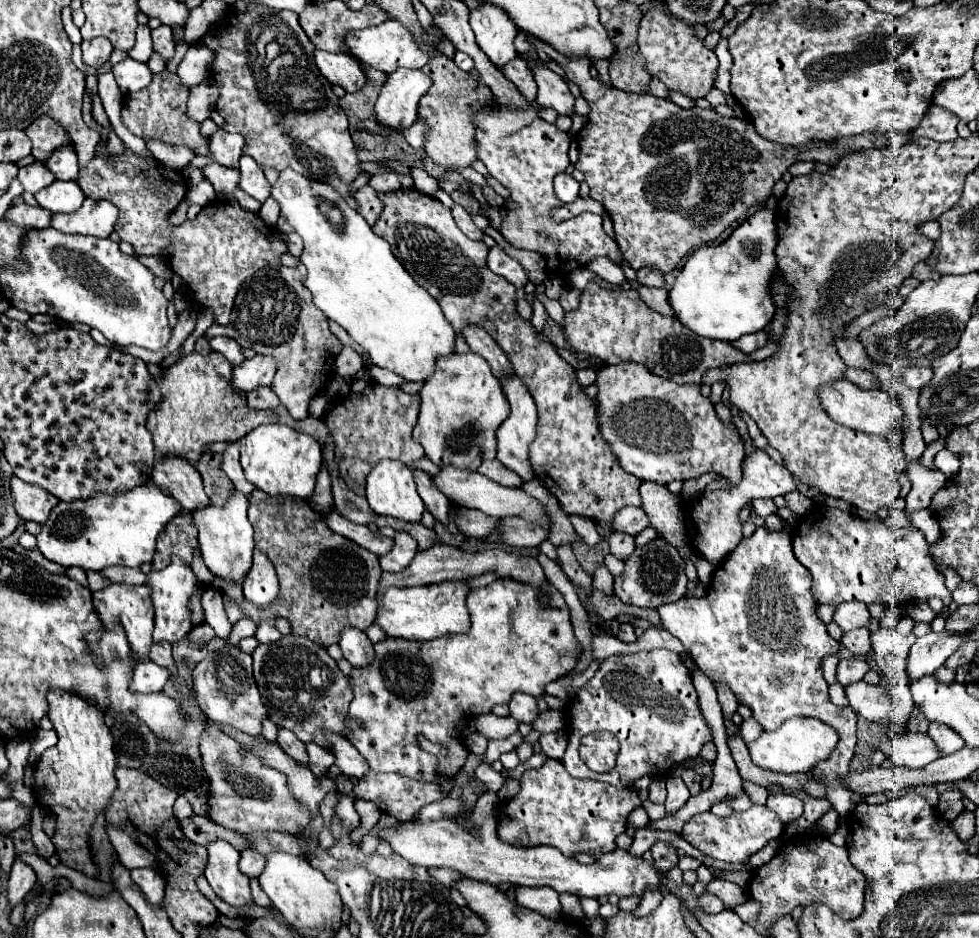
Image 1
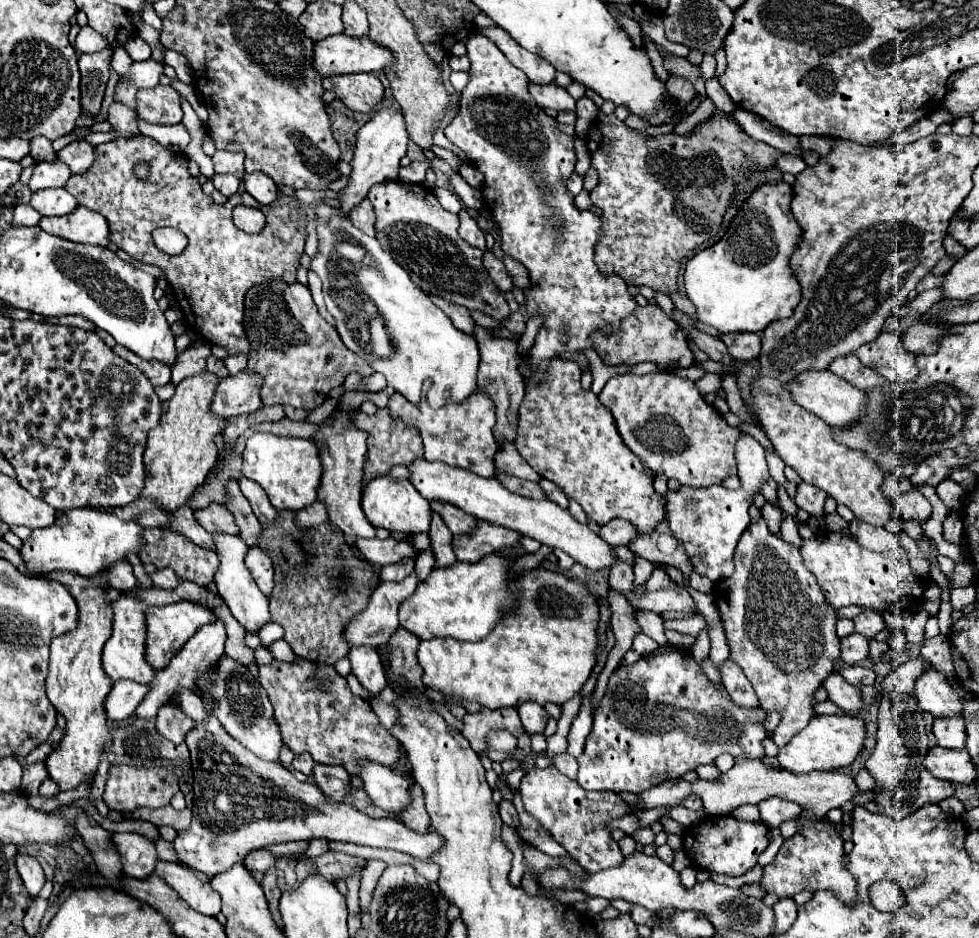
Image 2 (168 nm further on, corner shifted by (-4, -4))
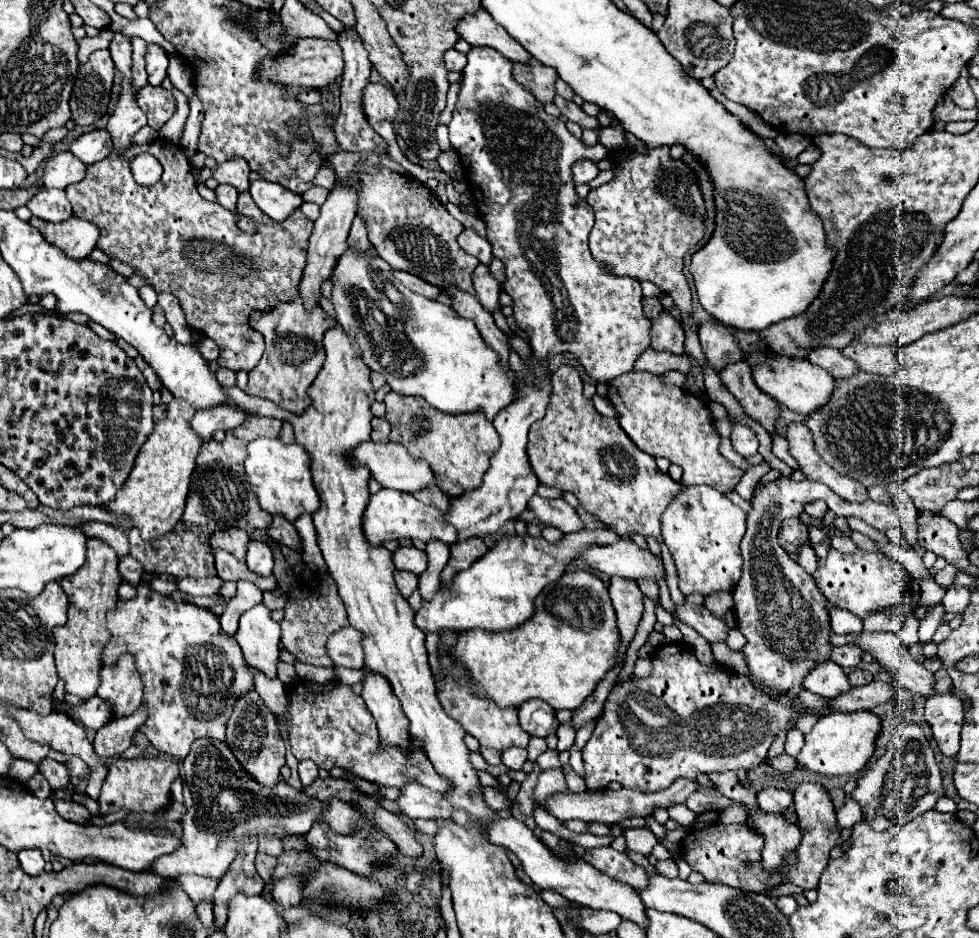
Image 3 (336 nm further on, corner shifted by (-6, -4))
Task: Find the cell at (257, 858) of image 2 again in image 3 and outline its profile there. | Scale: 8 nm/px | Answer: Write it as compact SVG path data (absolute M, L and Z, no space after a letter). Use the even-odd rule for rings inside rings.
M260 837L260 841L258 841L258 851L278 857L278 855L282 855L282 841L276 839L276 837Z

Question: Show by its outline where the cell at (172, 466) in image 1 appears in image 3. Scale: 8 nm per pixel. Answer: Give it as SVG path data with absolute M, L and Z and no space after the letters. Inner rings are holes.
M226 529L226 531L216 531L210 535L210 545L216 549L224 549L228 553L232 553L236 559L244 561L246 557L246 545L248 545L250 537L246 531L242 529Z

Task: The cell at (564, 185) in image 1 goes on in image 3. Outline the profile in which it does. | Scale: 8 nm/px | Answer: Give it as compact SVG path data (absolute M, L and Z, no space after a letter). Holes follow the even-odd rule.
M580 161L572 167L572 173L574 173L574 183L582 185L582 183L590 183L598 175L598 169L592 161Z

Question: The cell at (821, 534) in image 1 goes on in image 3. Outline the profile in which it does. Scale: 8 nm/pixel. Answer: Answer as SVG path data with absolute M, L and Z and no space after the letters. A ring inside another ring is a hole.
M830 547L824 559L818 559L818 569L812 577L816 585L824 591L830 605L852 611L860 619L868 617L876 609L898 605L904 599L906 585L910 581L904 565L882 553L858 549L856 553L850 555L850 553L840 553L834 547Z

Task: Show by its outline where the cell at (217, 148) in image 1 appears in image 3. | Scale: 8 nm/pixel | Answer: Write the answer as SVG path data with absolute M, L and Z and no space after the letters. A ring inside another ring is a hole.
M232 157L224 163L218 163L214 169L200 169L200 183L204 185L208 179L216 179L218 183L228 183L228 185L234 185L240 193L242 191L248 191L248 175L250 175L250 169L248 169L248 163L242 159L242 157Z

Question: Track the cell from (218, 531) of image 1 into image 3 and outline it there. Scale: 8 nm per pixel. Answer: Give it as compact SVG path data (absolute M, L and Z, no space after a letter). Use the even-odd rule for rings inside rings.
M258 603L242 613L240 627L234 637L250 665L268 677L276 677L280 625L272 619L272 611L264 603Z

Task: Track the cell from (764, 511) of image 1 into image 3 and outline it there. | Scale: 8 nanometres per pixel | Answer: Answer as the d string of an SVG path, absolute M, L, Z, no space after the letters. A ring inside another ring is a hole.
M784 519L780 525L778 541L786 553L794 555L802 543L808 543L808 527L800 519Z

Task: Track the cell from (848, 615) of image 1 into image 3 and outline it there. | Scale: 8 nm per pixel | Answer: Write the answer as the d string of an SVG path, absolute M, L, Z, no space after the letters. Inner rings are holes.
M872 613L864 619L864 631L868 633L900 633L904 625L904 613Z

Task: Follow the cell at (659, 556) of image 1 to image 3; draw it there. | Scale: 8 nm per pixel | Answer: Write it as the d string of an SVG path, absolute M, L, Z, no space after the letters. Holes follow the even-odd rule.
M684 601L682 605L674 607L676 617L696 629L706 641L724 641L724 633L728 631L728 625L720 619L716 619L704 605L694 605Z

